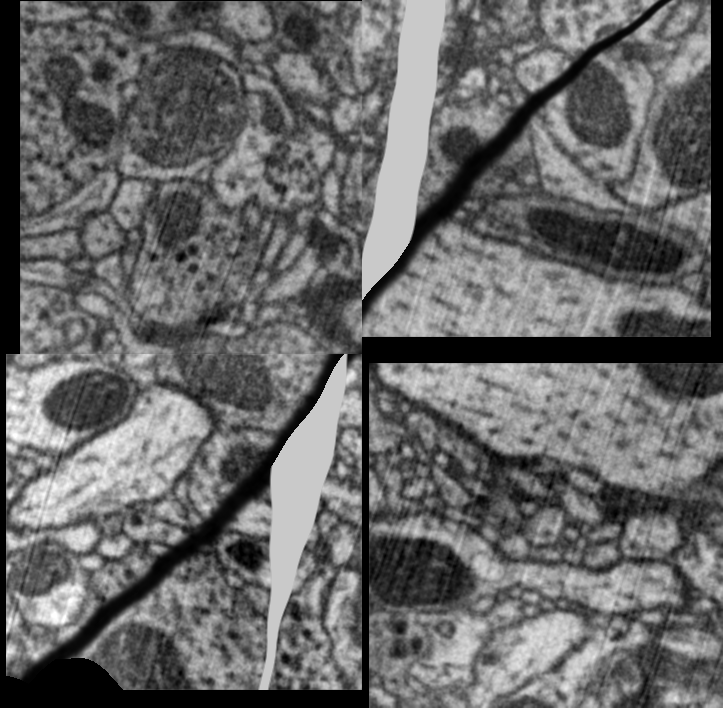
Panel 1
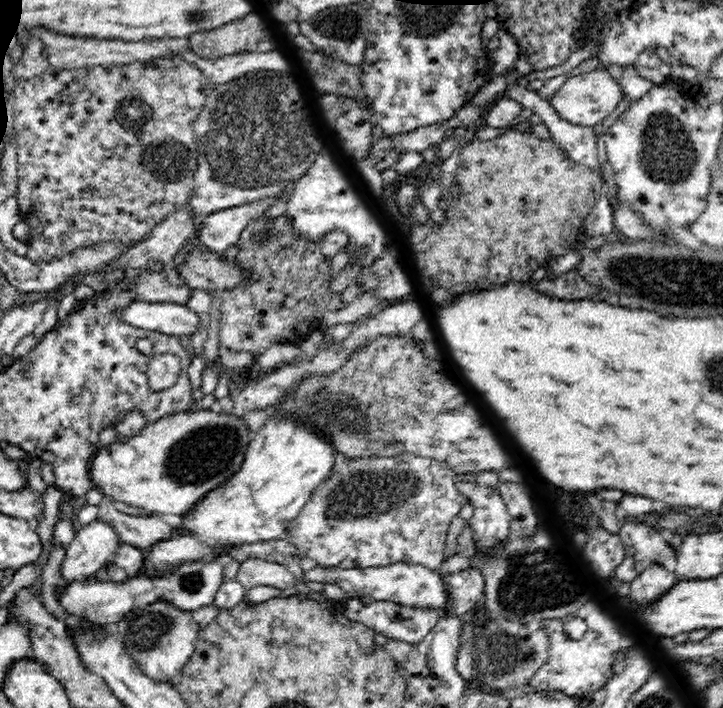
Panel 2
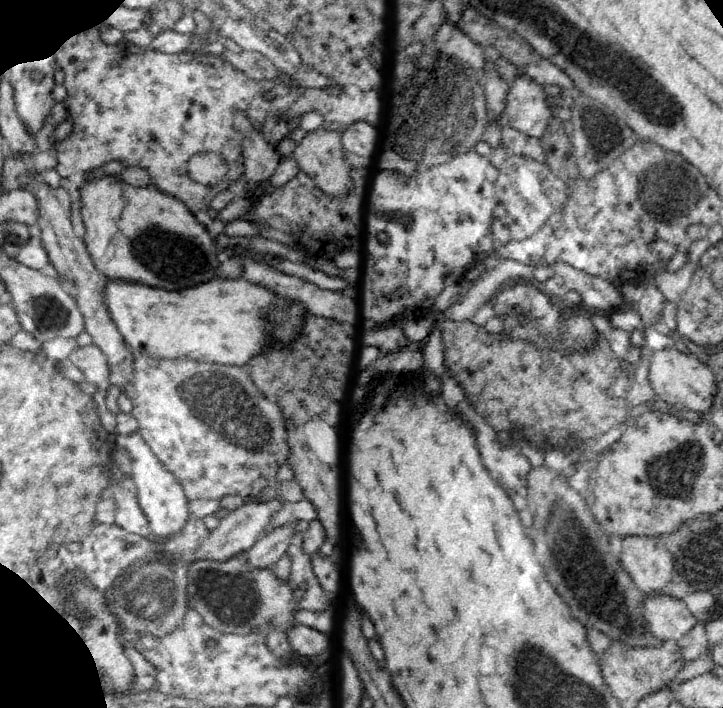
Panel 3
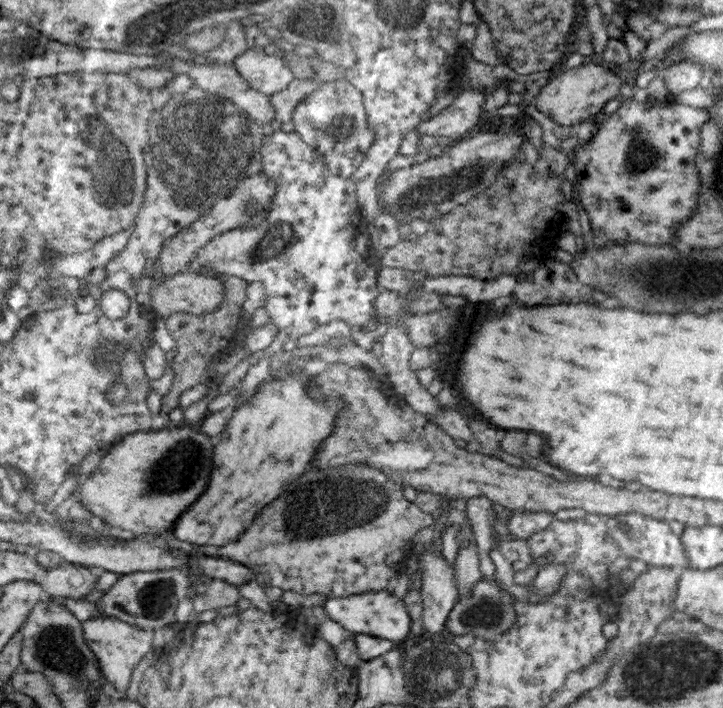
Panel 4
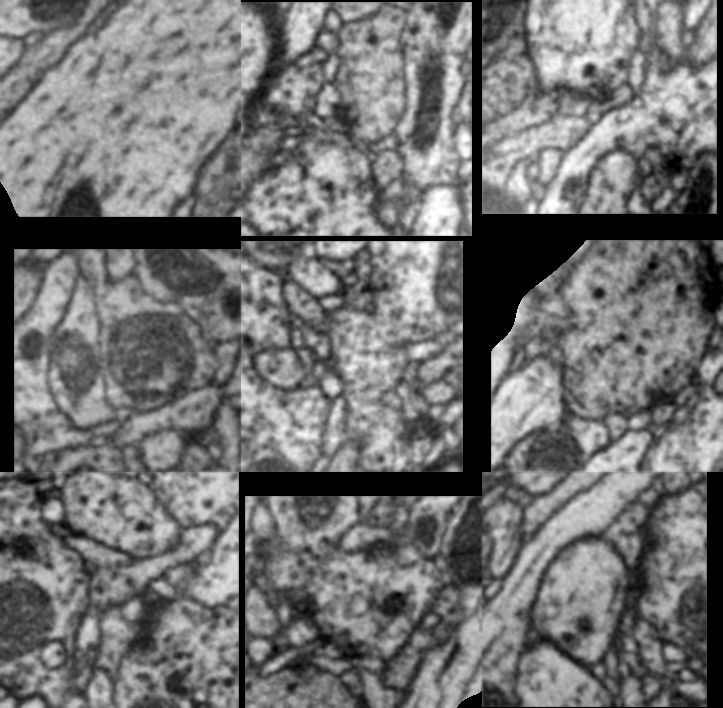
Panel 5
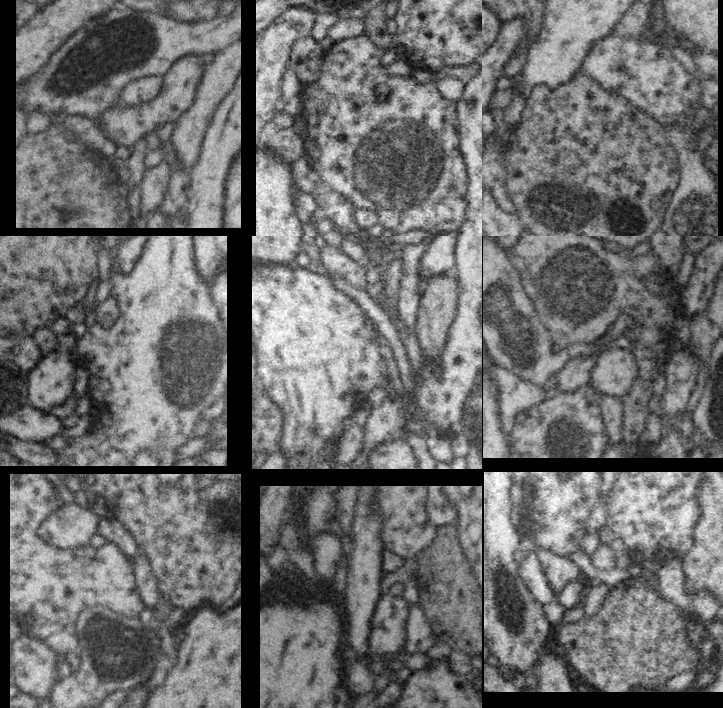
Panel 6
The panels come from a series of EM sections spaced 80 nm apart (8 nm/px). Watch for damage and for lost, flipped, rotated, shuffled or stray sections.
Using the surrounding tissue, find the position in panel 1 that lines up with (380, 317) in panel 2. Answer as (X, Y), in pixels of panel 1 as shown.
(296, 308)

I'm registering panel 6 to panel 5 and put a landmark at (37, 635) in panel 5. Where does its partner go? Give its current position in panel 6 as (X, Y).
(431, 167)

